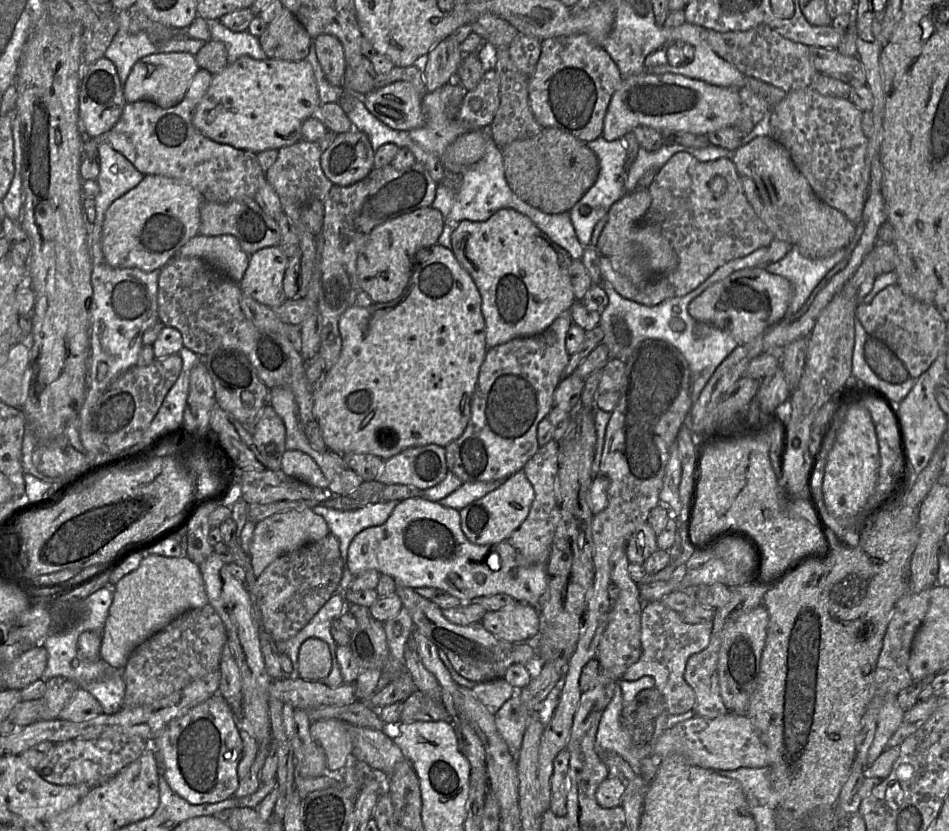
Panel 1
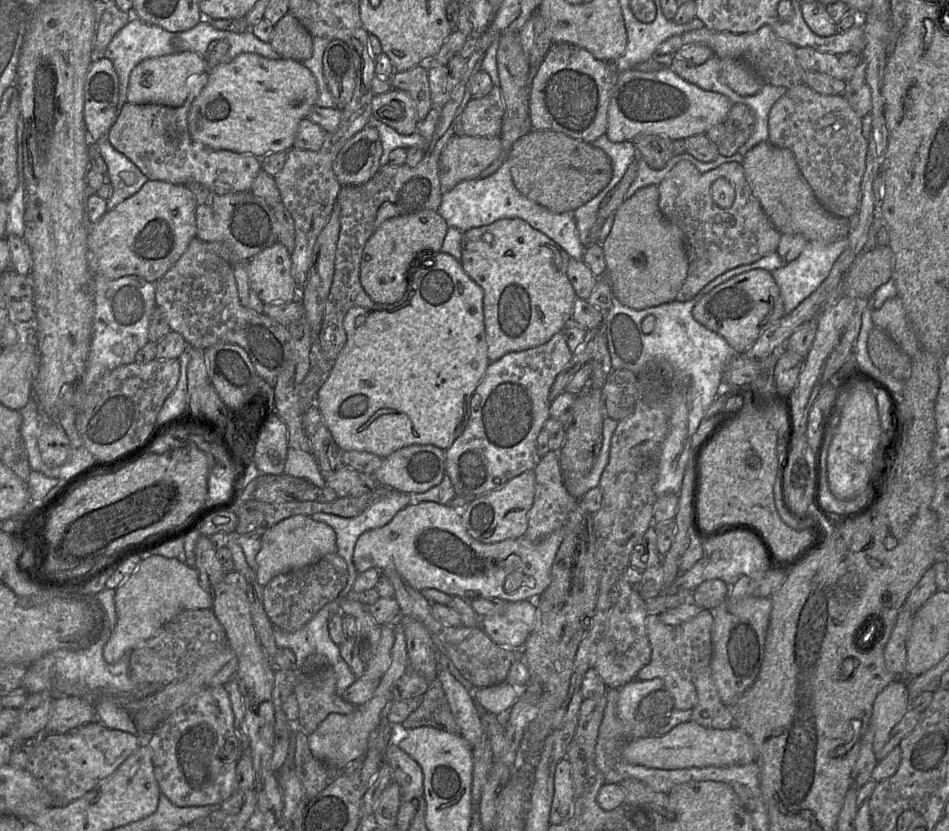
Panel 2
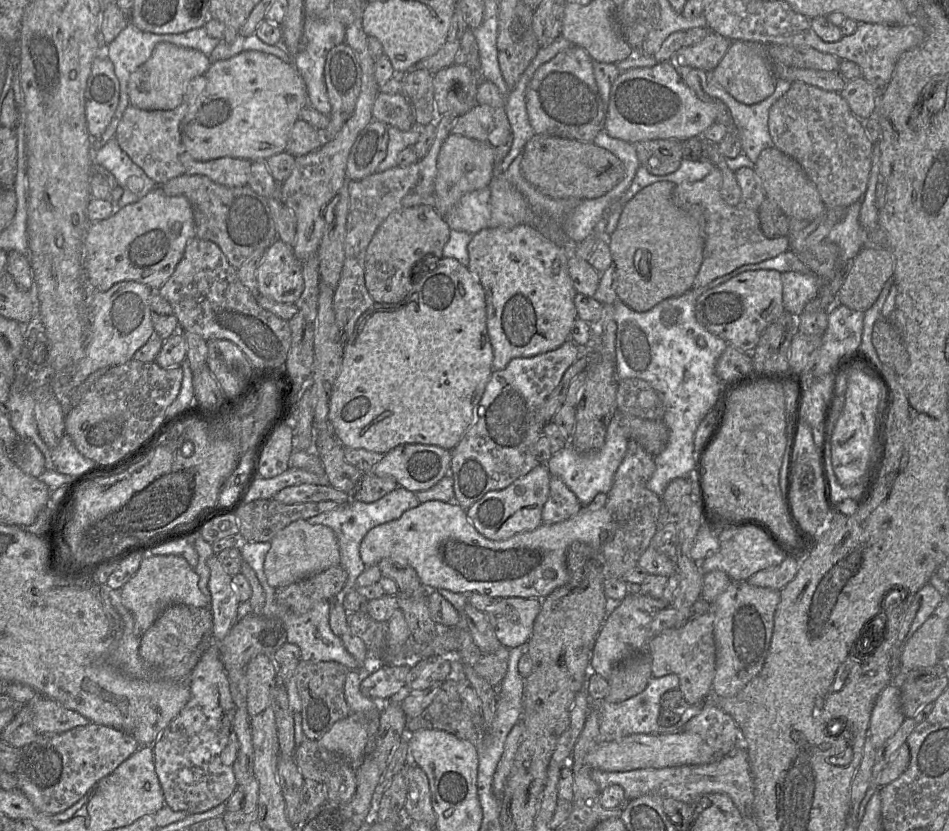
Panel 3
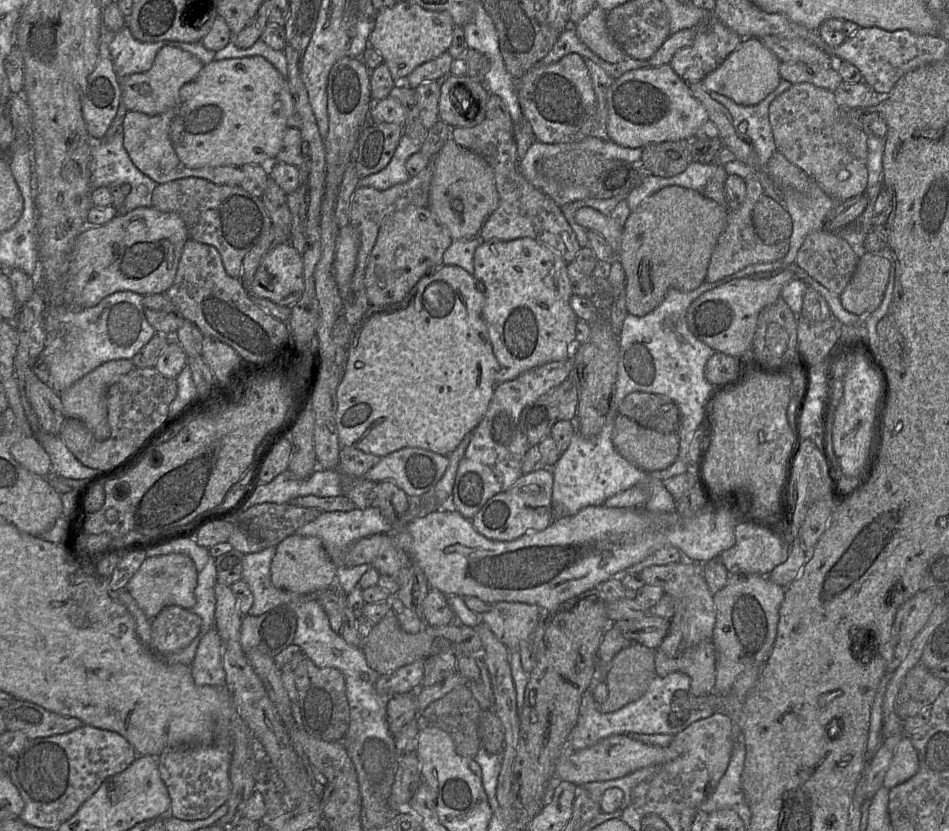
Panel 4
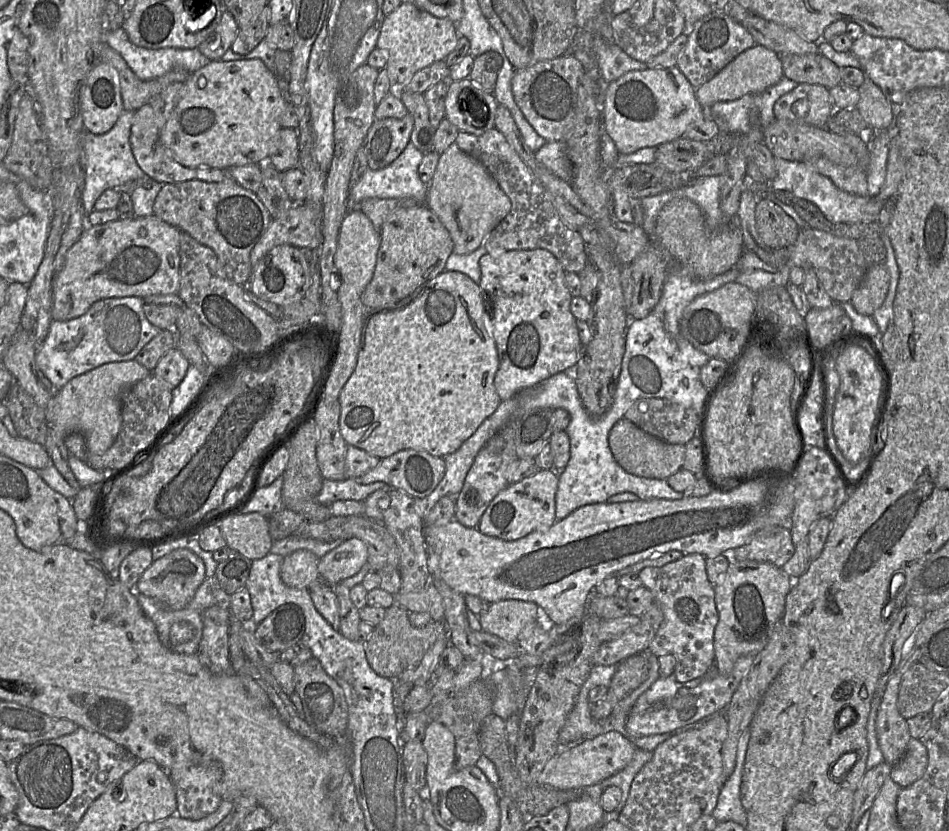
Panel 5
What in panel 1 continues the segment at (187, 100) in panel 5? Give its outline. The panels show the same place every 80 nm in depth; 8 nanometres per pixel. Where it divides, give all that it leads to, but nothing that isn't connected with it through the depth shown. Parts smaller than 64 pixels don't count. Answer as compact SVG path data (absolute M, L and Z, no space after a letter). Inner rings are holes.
M243 55L233 64L213 75L208 90L195 108L193 124L204 136L215 142L259 153L269 149L279 150L301 140L303 122L312 117L320 105L314 71L306 59L301 61L270 58L256 60Z

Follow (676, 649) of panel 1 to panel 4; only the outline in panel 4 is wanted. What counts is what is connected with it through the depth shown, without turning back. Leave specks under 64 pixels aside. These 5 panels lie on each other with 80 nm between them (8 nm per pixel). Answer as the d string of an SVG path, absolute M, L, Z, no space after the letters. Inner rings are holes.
M712 640L702 641L695 646L685 649L679 656L670 658L659 649L655 651L655 671L659 677L672 672L682 672L690 677L689 692L694 696L707 695L714 692L716 681L716 651Z

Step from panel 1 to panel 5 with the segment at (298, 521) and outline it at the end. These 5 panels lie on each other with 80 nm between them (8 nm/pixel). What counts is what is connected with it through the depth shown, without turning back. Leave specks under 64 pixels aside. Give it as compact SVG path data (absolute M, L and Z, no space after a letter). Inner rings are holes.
M296 550L283 557L280 577L291 588L308 589L315 581L321 580L318 572L319 558L308 550Z

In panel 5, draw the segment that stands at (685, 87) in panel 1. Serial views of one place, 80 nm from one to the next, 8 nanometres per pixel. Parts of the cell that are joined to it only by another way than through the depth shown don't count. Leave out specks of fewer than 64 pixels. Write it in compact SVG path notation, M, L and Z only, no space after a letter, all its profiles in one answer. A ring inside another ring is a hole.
M647 67L629 71L608 85L603 105L603 131L612 139L620 154L631 154L642 148L657 148L682 137L690 125L703 120L705 116L706 110L697 99L696 88L679 68Z

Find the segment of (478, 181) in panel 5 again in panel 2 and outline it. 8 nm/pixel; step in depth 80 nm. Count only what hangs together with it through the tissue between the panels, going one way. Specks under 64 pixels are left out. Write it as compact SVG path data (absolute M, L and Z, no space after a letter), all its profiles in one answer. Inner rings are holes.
M454 135L443 148L439 159L442 194L465 180L481 178L481 174L501 155L498 137Z

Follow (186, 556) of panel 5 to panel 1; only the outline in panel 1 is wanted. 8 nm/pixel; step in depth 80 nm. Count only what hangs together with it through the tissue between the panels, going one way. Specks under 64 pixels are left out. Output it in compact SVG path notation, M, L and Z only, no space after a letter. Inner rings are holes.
M148 555L142 559L139 566L122 577L116 584L109 614L102 633L100 656L111 667L124 669L130 654L148 638L165 628L179 615L192 609L208 605L208 596L205 590L199 566L188 557L165 557Z

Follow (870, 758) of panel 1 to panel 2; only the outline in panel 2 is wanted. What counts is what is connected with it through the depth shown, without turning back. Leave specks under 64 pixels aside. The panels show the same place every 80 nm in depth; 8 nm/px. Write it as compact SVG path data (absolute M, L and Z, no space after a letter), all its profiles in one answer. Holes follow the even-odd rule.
M895 680L876 696L869 726L874 730L873 751L878 753L889 738L891 730L909 709L906 682Z

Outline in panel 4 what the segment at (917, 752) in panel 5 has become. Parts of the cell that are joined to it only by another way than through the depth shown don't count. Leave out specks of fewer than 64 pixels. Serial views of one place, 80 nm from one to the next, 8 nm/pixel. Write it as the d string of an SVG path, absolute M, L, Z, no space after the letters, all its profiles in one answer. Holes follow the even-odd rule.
M904 736L898 744L893 759L885 774L883 786L891 789L911 777L919 768L918 755L909 736Z

